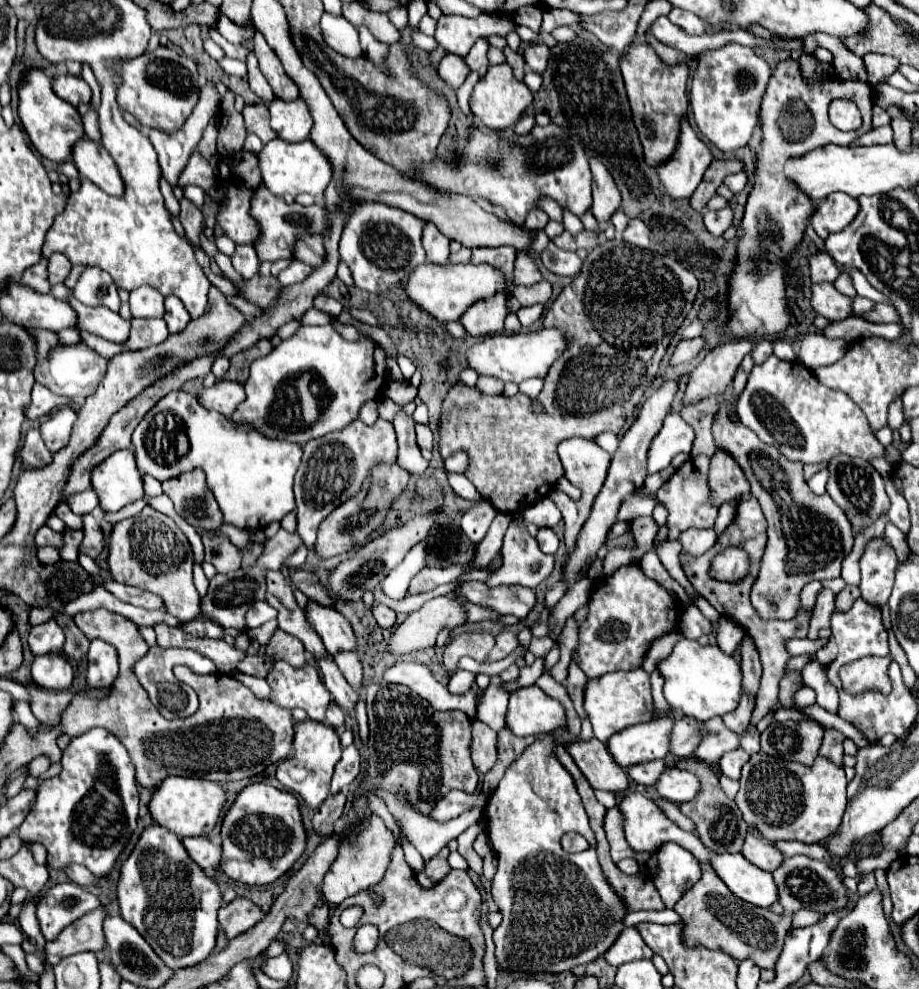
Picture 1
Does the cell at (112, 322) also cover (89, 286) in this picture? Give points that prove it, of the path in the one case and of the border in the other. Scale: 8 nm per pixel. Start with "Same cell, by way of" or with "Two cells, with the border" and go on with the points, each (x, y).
Two cells, with the border (71, 296), (75, 297), (77, 300), (79, 300), (79, 302), (82, 302), (87, 306), (106, 306), (109, 310), (119, 313)

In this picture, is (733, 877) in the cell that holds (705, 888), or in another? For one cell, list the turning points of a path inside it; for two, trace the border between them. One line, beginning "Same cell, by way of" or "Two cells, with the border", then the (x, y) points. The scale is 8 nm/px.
Two cells, with the border (711, 865), (713, 870), (719, 875), (719, 878), (723, 880), (727, 888), (737, 898), (747, 901), (749, 904), (753, 904), (753, 906), (769, 909)

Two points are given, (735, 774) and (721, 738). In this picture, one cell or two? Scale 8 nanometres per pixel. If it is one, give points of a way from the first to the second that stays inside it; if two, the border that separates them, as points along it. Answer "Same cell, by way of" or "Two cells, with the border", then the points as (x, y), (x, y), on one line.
Two cells, with the border (716, 766), (719, 763), (719, 760), (723, 757), (723, 754), (726, 754), (727, 752), (732, 752), (733, 750), (736, 750), (740, 747)

